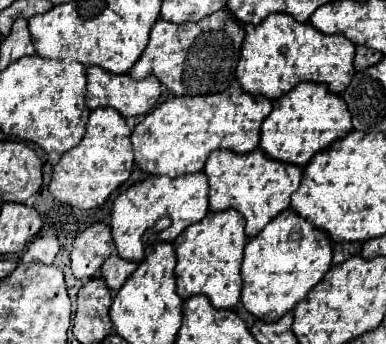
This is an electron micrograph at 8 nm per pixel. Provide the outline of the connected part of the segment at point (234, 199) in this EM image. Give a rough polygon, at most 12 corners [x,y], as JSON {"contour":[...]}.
{"contour":[[218,149],[204,173],[210,209],[236,209],[256,237],[302,181],[260,149]]}

